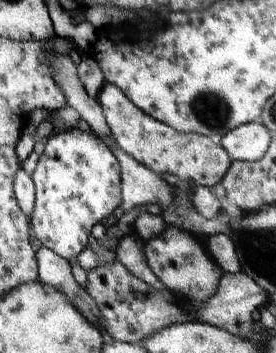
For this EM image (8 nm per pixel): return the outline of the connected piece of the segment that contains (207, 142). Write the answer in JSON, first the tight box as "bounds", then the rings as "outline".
{"bounds":[95,82,232,187],"outline":[[[104,82],[95,97],[103,109],[114,142],[138,163],[155,174],[174,182],[193,182],[202,187],[214,187],[223,180],[232,158],[228,152],[209,137],[197,133],[182,133],[143,112],[121,92],[120,88]]]}

